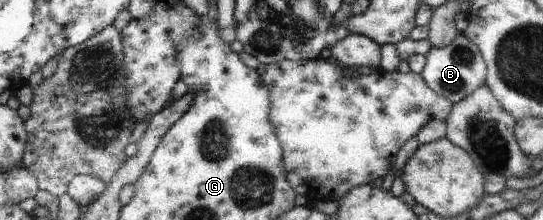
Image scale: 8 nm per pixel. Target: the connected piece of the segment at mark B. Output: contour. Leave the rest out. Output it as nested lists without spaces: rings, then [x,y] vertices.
[[[457,33],[448,44],[431,46],[424,53],[424,64],[418,74],[433,93],[454,104],[465,99],[474,89],[484,84],[486,67],[477,46],[466,36]]]

